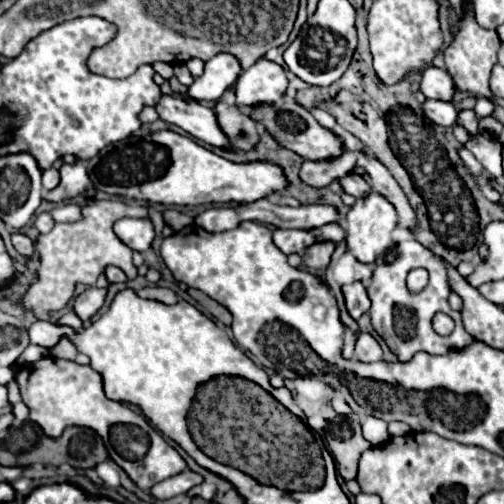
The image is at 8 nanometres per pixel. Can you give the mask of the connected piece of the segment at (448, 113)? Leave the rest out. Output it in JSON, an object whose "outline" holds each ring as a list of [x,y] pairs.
{"outline":[[[426,100],[424,102],[424,112],[434,124],[440,124],[440,126],[454,126],[458,122],[458,110],[450,102]]]}

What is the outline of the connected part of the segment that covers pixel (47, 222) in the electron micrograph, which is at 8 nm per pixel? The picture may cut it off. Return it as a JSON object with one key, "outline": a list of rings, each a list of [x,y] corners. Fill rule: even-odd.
{"outline":[[[44,212],[44,214],[40,214],[40,216],[36,218],[34,226],[38,228],[38,232],[40,232],[40,234],[46,234],[46,232],[50,232],[50,230],[52,230],[54,220],[52,220],[52,216],[50,216],[48,212]]]}

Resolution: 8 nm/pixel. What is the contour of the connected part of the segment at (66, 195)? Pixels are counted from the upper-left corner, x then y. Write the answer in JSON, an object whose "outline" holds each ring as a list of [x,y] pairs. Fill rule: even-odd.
{"outline":[[[82,162],[62,164],[60,166],[60,184],[56,188],[48,190],[44,200],[60,204],[64,200],[70,200],[70,198],[76,198],[78,194],[82,194],[88,188],[88,184],[90,184],[90,178],[88,178],[88,172]]]}

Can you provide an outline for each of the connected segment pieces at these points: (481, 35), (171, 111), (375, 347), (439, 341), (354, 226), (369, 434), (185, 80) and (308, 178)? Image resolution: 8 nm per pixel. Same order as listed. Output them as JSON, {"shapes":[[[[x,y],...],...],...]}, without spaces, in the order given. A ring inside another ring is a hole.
{"shapes":[[[[470,8],[470,10],[464,14],[464,20],[460,22],[460,30],[454,34],[452,44],[444,50],[446,70],[448,70],[448,74],[452,76],[454,86],[456,86],[458,90],[470,92],[472,96],[490,98],[492,92],[490,92],[488,80],[490,80],[490,70],[492,70],[492,66],[498,62],[498,58],[496,58],[498,48],[500,48],[500,40],[498,40],[496,30],[484,30],[484,28],[480,28],[480,26],[476,24],[476,20],[474,20],[474,10]]],[[[162,96],[156,104],[156,112],[164,122],[180,126],[184,132],[202,140],[204,144],[234,150],[228,136],[218,126],[214,108],[210,106],[204,106],[200,102],[188,102],[184,98]]],[[[358,334],[354,354],[360,362],[376,362],[382,358],[382,348],[370,334]]],[[[404,240],[398,244],[398,258],[394,264],[380,264],[374,268],[374,274],[368,286],[368,298],[372,302],[368,314],[376,334],[398,356],[400,362],[412,360],[416,352],[444,354],[448,350],[460,350],[472,344],[472,336],[468,336],[468,332],[464,330],[460,314],[452,312],[448,304],[448,296],[450,296],[450,284],[448,284],[446,262],[440,256],[436,256],[432,250],[424,248],[418,240]],[[412,268],[424,268],[430,274],[430,280],[420,294],[410,294],[406,288],[406,276]],[[436,312],[444,312],[450,318],[454,318],[456,328],[450,336],[438,336],[432,330],[430,320]]],[[[372,192],[366,198],[358,198],[356,204],[346,214],[346,250],[362,264],[374,264],[376,258],[380,258],[394,242],[392,242],[392,230],[396,228],[396,210],[394,206],[382,198],[380,194]]],[[[368,416],[364,422],[362,422],[362,432],[364,432],[364,438],[372,444],[372,446],[380,446],[384,444],[390,434],[388,434],[388,424],[380,418],[374,418],[374,416]]],[[[184,63],[176,64],[174,66],[174,76],[179,80],[180,83],[187,87],[189,87],[194,81],[193,76],[190,74]]],[[[344,150],[342,156],[322,162],[310,162],[304,160],[300,166],[300,180],[312,188],[324,188],[330,182],[338,180],[340,176],[346,176],[356,164],[356,154],[350,150]]]]}

